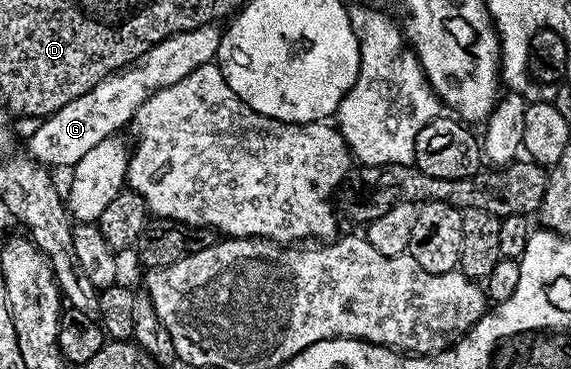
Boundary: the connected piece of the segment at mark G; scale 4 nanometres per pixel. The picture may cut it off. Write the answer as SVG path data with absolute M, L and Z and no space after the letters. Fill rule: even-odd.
M209 24L189 32L178 32L165 38L157 46L153 46L136 63L116 72L113 76L106 76L101 82L97 82L97 86L93 86L93 90L81 94L81 98L73 98L73 102L61 106L61 110L57 110L40 123L43 125L27 140L26 151L31 159L38 160L40 164L50 166L52 169L70 169L81 158L85 158L85 154L89 154L89 150L93 150L97 142L112 139L118 133L115 132L118 128L123 128L126 124L128 127L134 121L140 106L157 90L165 86L173 86L173 82L181 82L181 78L193 74L193 70L212 63L219 55L220 35L220 29Z

